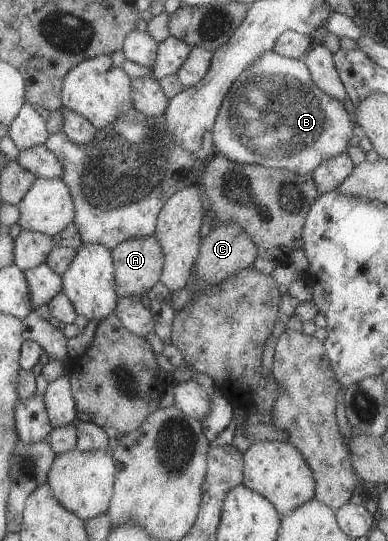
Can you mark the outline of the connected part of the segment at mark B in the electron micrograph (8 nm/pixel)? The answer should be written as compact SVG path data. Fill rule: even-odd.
M270 50L232 81L216 113L211 139L214 153L224 155L233 163L260 165L267 169L284 169L297 175L307 175L323 160L346 152L348 141L357 133L357 129L342 102L328 96L314 84L304 58L286 58Z

